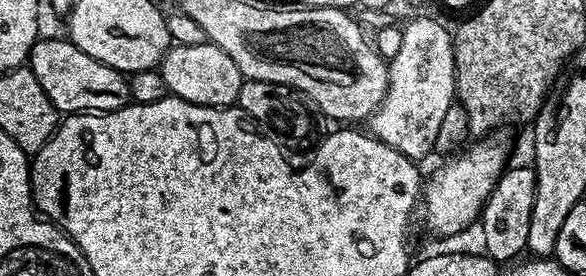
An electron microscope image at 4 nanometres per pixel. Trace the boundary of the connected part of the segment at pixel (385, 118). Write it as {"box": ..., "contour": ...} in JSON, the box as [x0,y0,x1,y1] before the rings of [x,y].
{"box":[369,17,457,163],"contour":[[[415,17],[402,28],[401,48],[388,62],[387,91],[379,108],[369,118],[369,132],[381,143],[401,151],[409,160],[419,163],[422,157],[432,156],[437,131],[444,122],[445,111],[457,101],[455,96],[455,48],[454,38],[448,26],[441,26],[429,18]]]}

